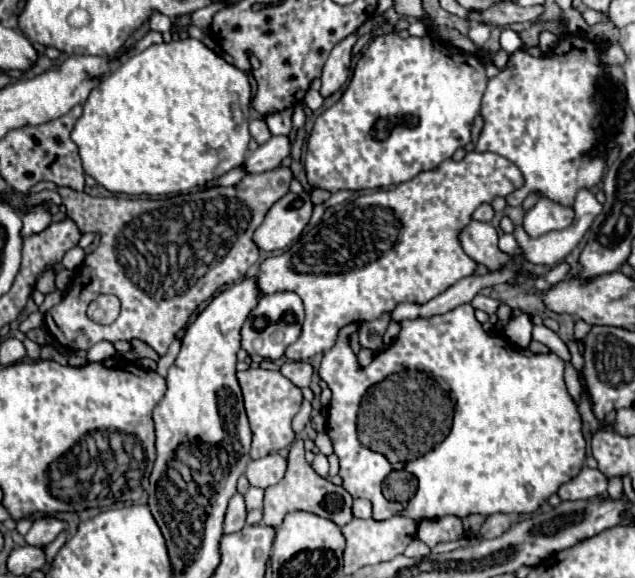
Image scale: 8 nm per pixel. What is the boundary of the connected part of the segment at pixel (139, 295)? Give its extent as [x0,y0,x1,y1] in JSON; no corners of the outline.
[45,166,293,356]

